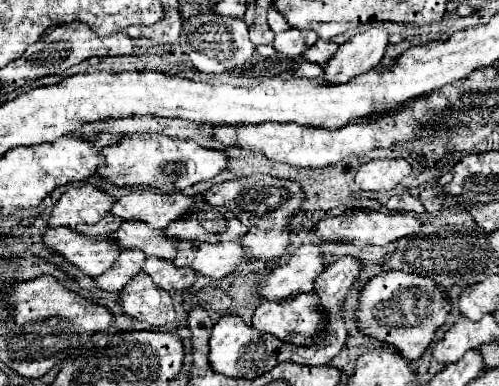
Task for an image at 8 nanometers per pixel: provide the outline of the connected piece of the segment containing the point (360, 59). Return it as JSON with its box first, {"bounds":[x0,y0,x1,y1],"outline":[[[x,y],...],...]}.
{"bounds":[319,27,389,83],"outline":[[[377,27],[351,37],[327,61],[325,75],[319,81],[329,81],[329,83],[343,81],[345,83],[357,73],[377,67],[383,59],[387,45],[389,45],[389,33]]]}

